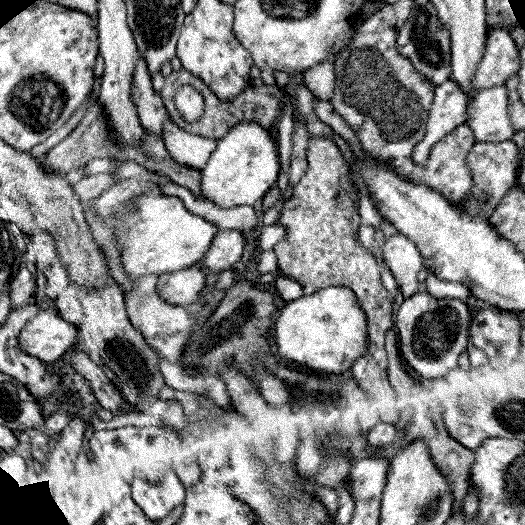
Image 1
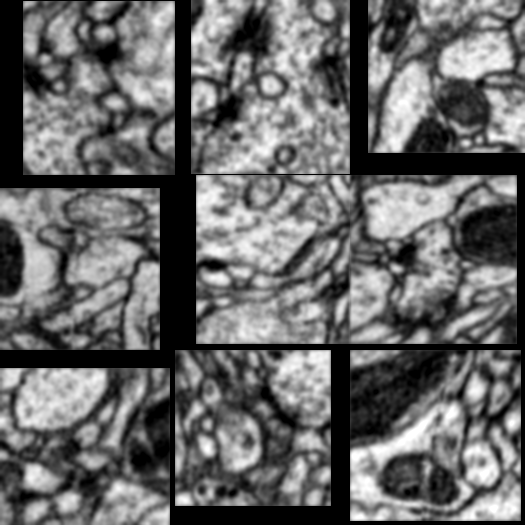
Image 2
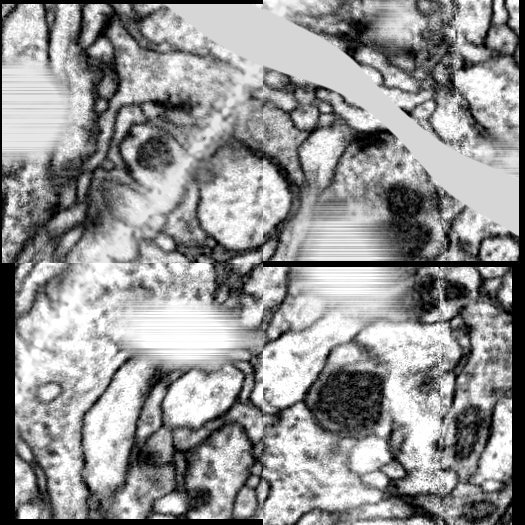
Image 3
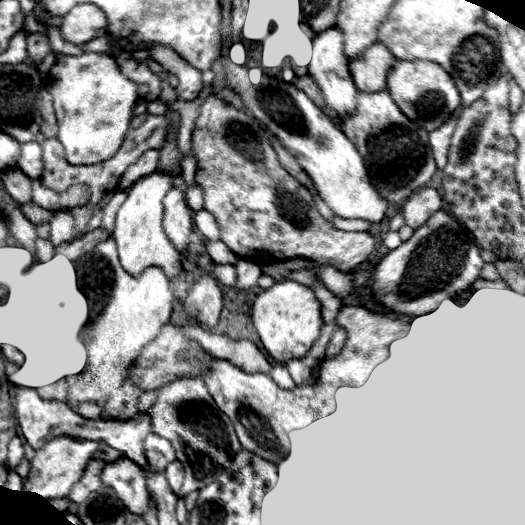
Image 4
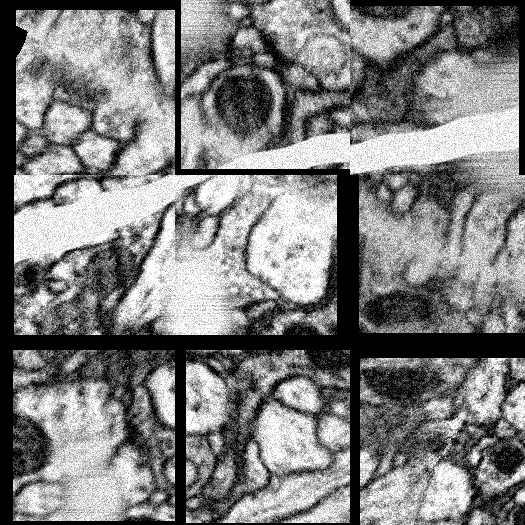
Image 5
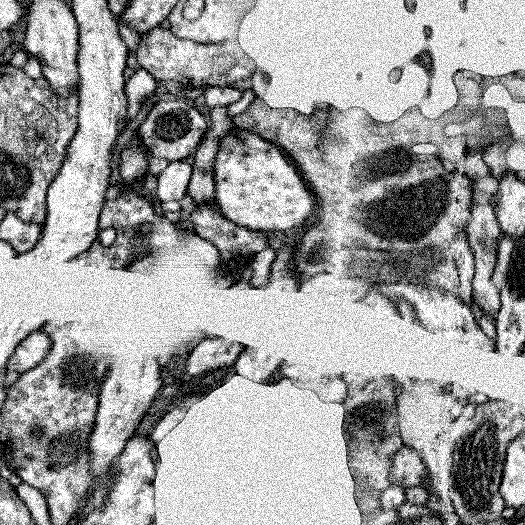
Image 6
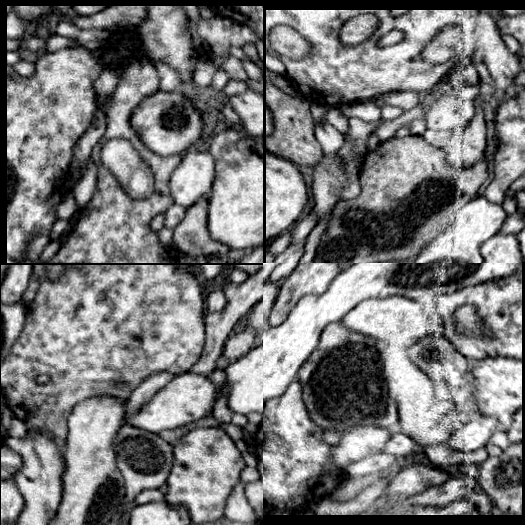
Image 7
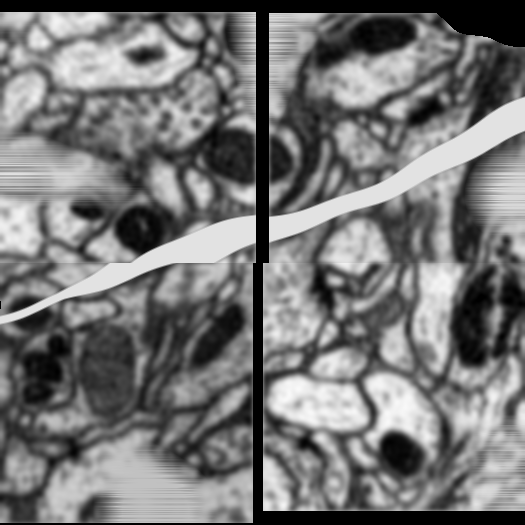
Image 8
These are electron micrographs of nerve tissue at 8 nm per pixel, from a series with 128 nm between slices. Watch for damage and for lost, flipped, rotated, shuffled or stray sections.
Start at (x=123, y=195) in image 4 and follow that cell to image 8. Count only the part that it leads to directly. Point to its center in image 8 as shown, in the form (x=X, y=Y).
(x=356, y=450)

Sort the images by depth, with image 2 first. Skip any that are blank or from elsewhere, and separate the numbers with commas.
2, 7, 3, 6, 5, 1, 8, 4

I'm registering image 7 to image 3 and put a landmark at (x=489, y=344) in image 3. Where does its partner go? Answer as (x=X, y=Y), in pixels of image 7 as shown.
(x=483, y=317)

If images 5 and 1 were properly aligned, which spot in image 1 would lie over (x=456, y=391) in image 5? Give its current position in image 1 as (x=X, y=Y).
(x=157, y=392)

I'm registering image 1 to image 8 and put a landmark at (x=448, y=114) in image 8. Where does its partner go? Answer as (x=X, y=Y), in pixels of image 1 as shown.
(x=332, y=503)

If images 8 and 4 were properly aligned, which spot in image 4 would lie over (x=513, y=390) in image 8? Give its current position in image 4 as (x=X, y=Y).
(x=122, y=432)

